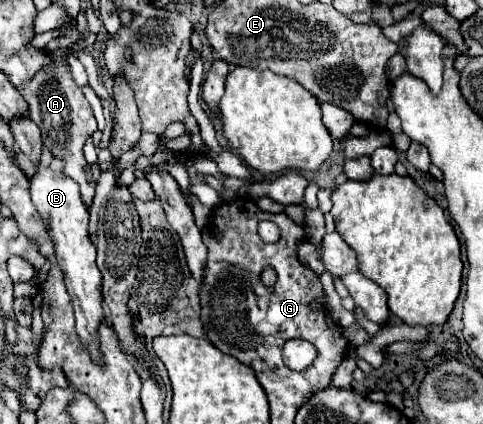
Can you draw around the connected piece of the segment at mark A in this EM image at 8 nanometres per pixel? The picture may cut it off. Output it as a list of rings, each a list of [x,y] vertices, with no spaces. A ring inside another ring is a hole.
[[[68,30],[64,38],[54,40],[52,44],[58,44],[58,48],[54,48],[54,46],[48,48],[48,54],[54,54],[54,64],[50,64],[44,70],[40,70],[30,82],[18,86],[18,92],[28,102],[30,120],[34,120],[34,124],[38,124],[38,128],[42,130],[42,142],[44,142],[44,146],[50,150],[50,154],[54,158],[60,158],[64,162],[62,176],[72,178],[80,186],[82,202],[86,204],[86,208],[90,208],[92,206],[92,200],[94,200],[94,178],[88,172],[88,166],[86,166],[88,162],[84,158],[82,148],[86,144],[86,138],[96,132],[96,118],[94,118],[92,108],[90,108],[88,100],[84,98],[80,86],[74,82],[72,72],[70,72],[70,66],[64,64],[66,48],[76,38],[78,38],[78,30]],[[58,136],[66,136],[66,140],[60,142]]]

